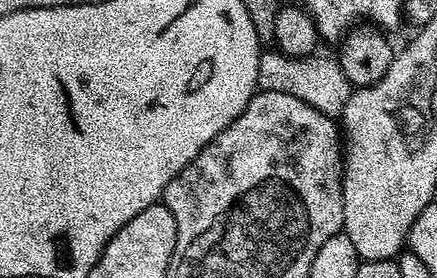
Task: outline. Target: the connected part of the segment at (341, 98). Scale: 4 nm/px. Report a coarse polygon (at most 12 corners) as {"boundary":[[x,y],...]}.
{"boundary":[[262,52],[259,91],[342,114],[353,88],[336,58]]}

